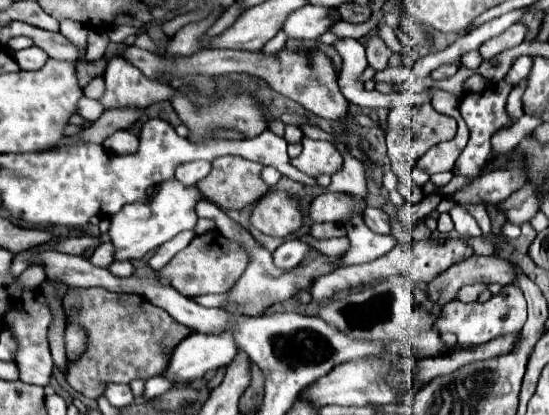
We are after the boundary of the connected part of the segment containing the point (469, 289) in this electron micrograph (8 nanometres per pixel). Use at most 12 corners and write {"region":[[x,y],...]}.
{"region":[[486,283],[466,285],[460,289],[458,299],[464,303],[476,301],[486,289]]}

